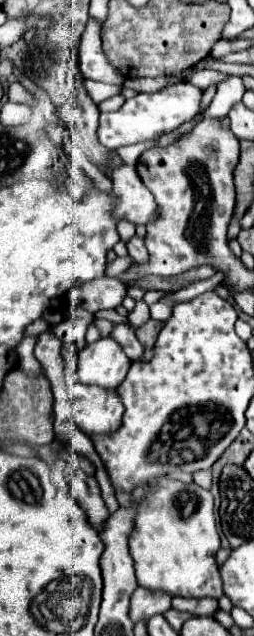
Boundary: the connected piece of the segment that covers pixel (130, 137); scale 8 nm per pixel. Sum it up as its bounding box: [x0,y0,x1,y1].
[97,81,203,149]

